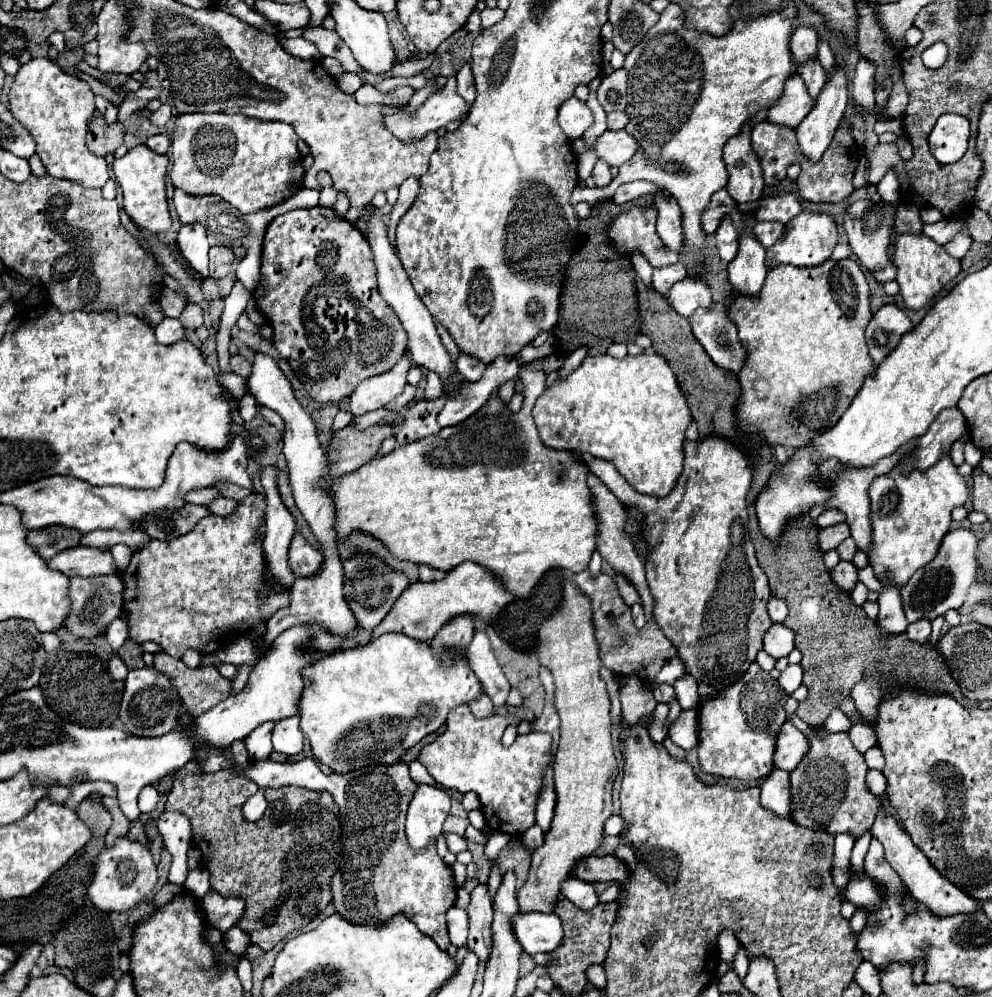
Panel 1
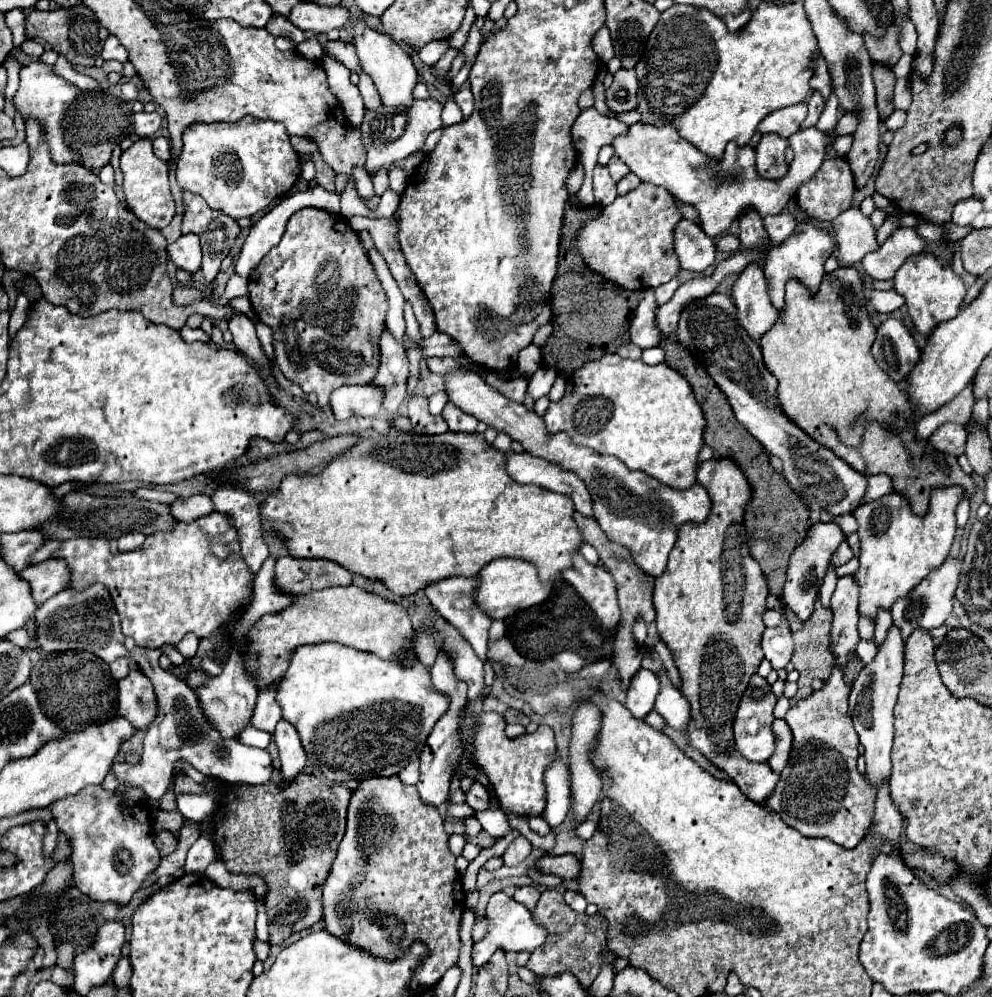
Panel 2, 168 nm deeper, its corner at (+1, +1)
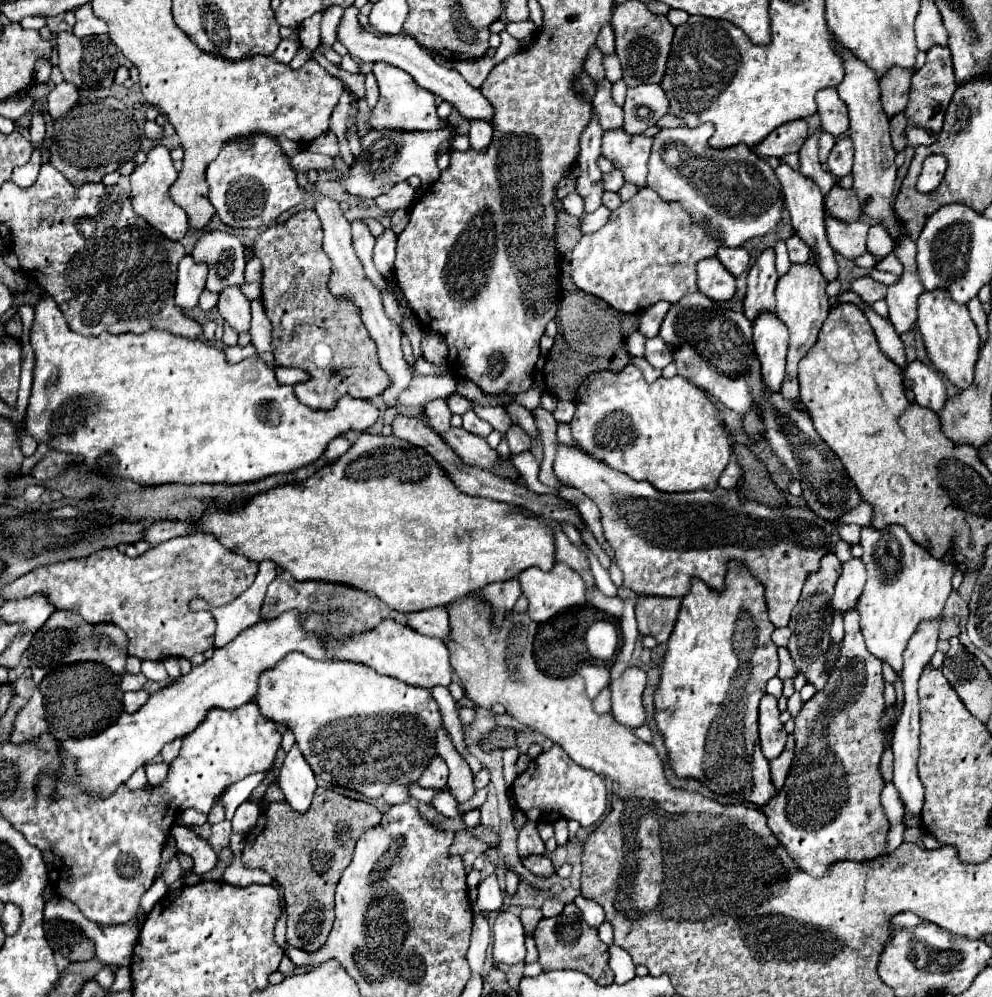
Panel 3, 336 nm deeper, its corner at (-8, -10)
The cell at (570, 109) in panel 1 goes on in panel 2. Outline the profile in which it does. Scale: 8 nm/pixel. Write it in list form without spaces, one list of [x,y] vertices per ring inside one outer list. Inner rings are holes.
[[[594,107],[580,111],[570,133],[572,133],[574,147],[578,151],[578,161],[584,165],[584,171],[586,171],[584,181],[592,183],[592,169],[594,169],[600,147],[610,145],[610,141],[618,133],[626,133],[626,129],[628,125],[620,123],[618,119],[600,115]]]

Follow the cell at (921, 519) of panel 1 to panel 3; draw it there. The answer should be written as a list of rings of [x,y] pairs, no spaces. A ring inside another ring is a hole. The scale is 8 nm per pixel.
[[[865,526],[861,532],[861,548],[863,548],[863,564],[867,568],[867,582],[865,590],[857,602],[857,612],[861,616],[861,632],[865,644],[873,656],[881,662],[887,662],[897,674],[903,670],[903,650],[923,620],[937,620],[943,614],[943,606],[947,596],[951,594],[951,578],[955,574],[955,566],[949,560],[937,560],[930,555],[928,550],[921,548],[911,540],[911,536],[901,526],[891,528],[871,528]]]

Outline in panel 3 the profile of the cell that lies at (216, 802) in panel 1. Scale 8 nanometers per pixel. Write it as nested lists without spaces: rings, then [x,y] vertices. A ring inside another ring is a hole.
[[[317,788],[313,804],[309,812],[299,814],[295,812],[287,802],[283,804],[269,804],[265,806],[267,812],[261,812],[257,826],[249,832],[247,848],[243,850],[243,864],[249,868],[263,868],[273,876],[277,884],[285,890],[285,902],[287,902],[287,942],[289,946],[301,948],[301,950],[319,950],[331,932],[333,924],[333,900],[335,900],[335,886],[343,874],[343,870],[349,866],[353,858],[353,850],[361,834],[381,822],[381,812],[363,800],[347,798],[335,790],[329,788]]]

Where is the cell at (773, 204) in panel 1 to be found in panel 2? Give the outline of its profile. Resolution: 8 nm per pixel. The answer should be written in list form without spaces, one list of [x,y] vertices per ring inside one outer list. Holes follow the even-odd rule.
[[[780,213],[780,215],[770,215],[762,219],[764,229],[768,231],[770,239],[774,241],[774,245],[782,243],[786,237],[790,237],[790,233],[796,227],[796,219],[792,213]]]

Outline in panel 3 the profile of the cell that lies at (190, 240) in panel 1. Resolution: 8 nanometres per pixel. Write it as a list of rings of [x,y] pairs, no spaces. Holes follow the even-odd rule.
[[[185,256],[179,262],[179,274],[177,274],[177,286],[175,286],[177,308],[187,312],[199,304],[199,296],[205,288],[205,278],[207,278],[205,264],[195,264],[191,256]]]

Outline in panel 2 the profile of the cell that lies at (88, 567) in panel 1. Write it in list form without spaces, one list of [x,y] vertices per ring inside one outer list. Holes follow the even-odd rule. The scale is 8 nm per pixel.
[[[56,557],[30,565],[28,569],[20,571],[20,575],[26,577],[26,581],[30,581],[34,599],[40,603],[50,599],[54,593],[66,589],[66,585],[70,583],[70,577],[72,577],[66,561],[56,559]]]

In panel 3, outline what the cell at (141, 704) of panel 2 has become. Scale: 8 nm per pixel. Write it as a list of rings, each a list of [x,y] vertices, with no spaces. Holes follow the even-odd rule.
[[[139,690],[139,692],[125,692],[125,696],[123,696],[123,706],[125,706],[125,710],[127,712],[137,712],[145,702],[147,702],[147,698],[149,698],[149,694],[145,692],[145,690]]]

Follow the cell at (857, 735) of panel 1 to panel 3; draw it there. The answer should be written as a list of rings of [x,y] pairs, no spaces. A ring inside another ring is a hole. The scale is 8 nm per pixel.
[[[889,748],[885,750],[880,762],[880,772],[886,781],[893,779],[893,753]]]

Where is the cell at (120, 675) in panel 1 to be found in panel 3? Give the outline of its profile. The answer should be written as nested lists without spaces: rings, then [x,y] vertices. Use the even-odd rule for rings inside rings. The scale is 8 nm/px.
[[[123,674],[121,678],[121,690],[129,692],[129,690],[141,690],[145,686],[147,678],[143,674]]]

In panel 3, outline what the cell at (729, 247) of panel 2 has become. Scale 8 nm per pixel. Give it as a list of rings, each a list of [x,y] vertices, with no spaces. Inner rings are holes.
[[[641,188],[629,202],[623,202],[617,210],[611,212],[609,222],[601,230],[581,238],[581,242],[575,246],[571,256],[571,278],[579,290],[601,298],[611,308],[619,312],[639,312],[659,300],[675,304],[686,294],[695,292],[697,290],[697,276],[695,276],[697,262],[709,256],[715,256],[717,250],[719,250],[721,264],[733,276],[743,274],[749,266],[749,252],[741,246],[739,248],[729,248],[729,246],[719,248],[719,246],[721,246],[719,230],[715,232],[715,236],[711,236],[703,226],[693,222],[693,216],[685,212],[681,204],[665,202],[651,188]]]

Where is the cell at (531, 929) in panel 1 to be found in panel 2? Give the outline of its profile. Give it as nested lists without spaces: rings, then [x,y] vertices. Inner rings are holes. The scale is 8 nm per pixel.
[[[498,891],[490,897],[488,907],[486,907],[486,919],[488,919],[488,937],[482,939],[480,943],[472,945],[472,967],[476,967],[476,969],[488,963],[488,959],[496,951],[496,947],[500,947],[504,951],[532,953],[534,949],[538,949],[546,943],[546,935],[548,935],[546,929],[534,921],[532,913],[524,905],[518,905],[512,897],[506,897],[506,893],[502,893],[502,891]]]

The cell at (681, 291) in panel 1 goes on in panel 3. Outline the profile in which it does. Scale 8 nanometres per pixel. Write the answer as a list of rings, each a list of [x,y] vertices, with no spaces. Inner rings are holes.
[[[659,336],[645,342],[643,358],[655,368],[665,368],[669,362],[673,362],[671,360],[671,348],[667,348],[667,344],[663,344],[663,340],[659,340]]]

